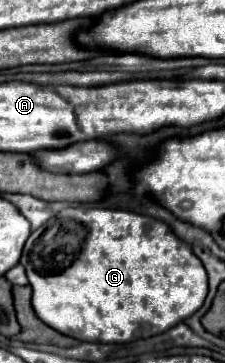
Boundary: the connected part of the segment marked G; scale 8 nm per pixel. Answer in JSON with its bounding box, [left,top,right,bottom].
[21,207,207,343]

